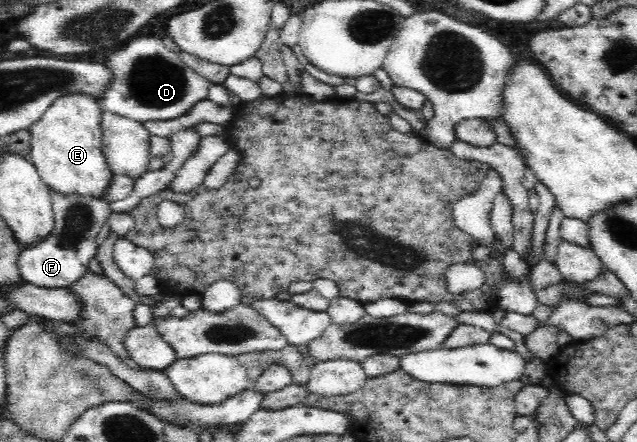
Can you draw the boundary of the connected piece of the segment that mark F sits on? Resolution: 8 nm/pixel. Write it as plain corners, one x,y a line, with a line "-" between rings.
51,193
56,228
50,238
21,251
19,271
26,283
38,288
70,288
89,271
88,264
98,256
98,232
107,222
111,209
107,201
60,197

